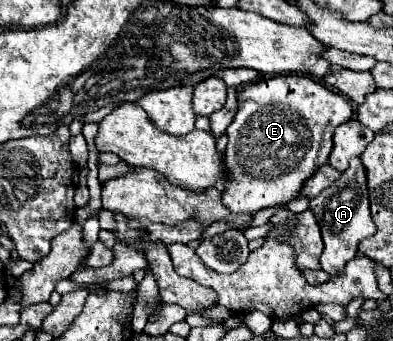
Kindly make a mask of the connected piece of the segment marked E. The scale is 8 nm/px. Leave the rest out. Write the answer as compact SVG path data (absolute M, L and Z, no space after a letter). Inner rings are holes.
M274 76L246 86L238 94L238 112L226 130L228 182L222 198L224 206L232 212L252 214L298 198L302 184L328 160L334 130L348 122L352 114L350 100L308 76ZM326 124L328 146L324 142Z

